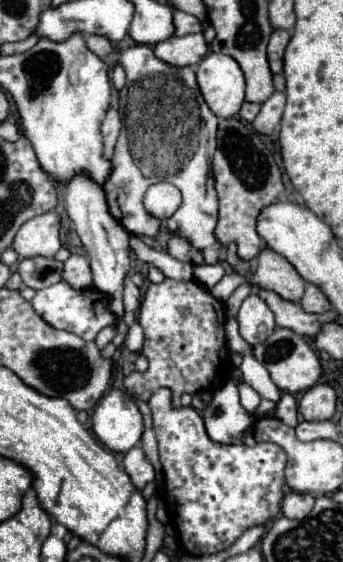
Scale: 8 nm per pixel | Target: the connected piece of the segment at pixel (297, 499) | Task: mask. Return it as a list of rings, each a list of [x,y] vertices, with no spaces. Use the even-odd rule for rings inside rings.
[[[290,492],[282,500],[282,514],[292,520],[302,520],[314,508],[314,496],[302,492]]]

